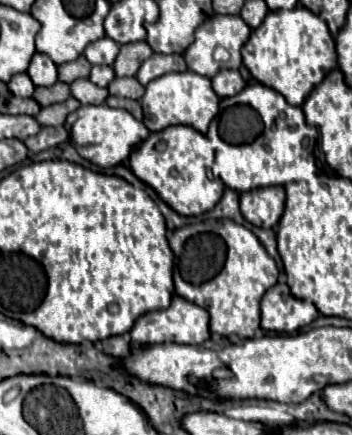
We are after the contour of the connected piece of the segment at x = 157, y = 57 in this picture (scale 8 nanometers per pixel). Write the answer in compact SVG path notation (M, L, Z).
M154 53L150 55L138 69L138 81L142 85L148 85L152 79L170 73L170 71L184 71L184 59L180 55L164 55L164 53Z

